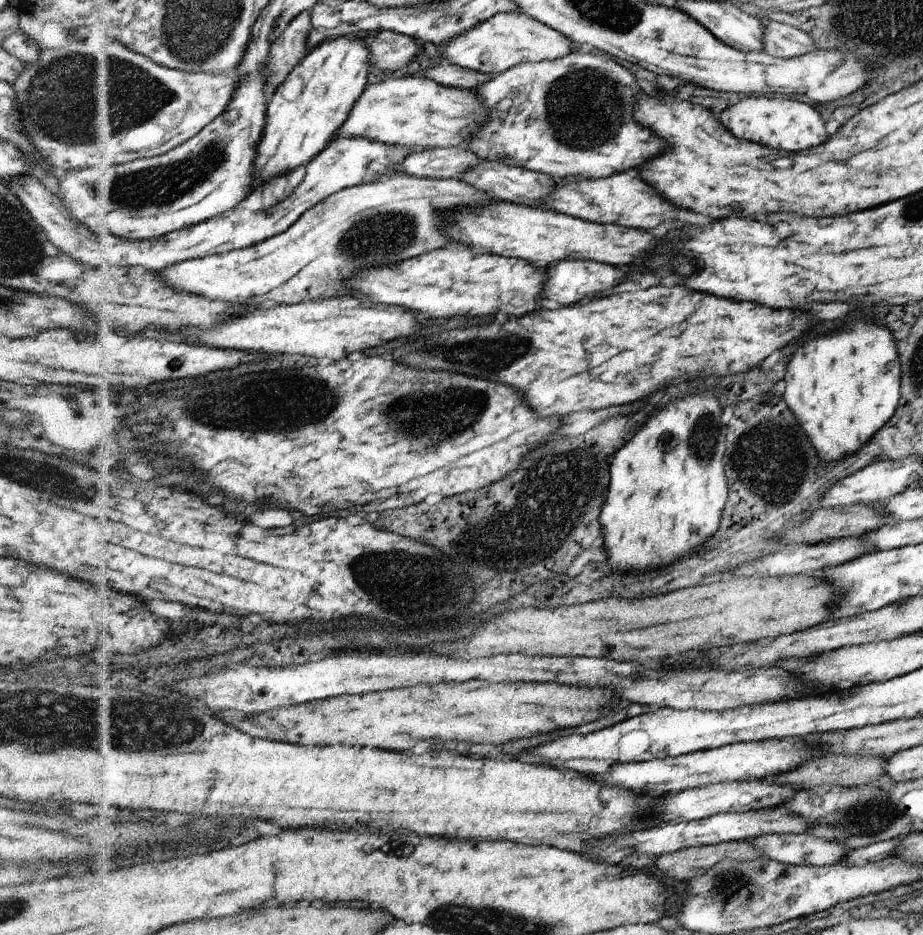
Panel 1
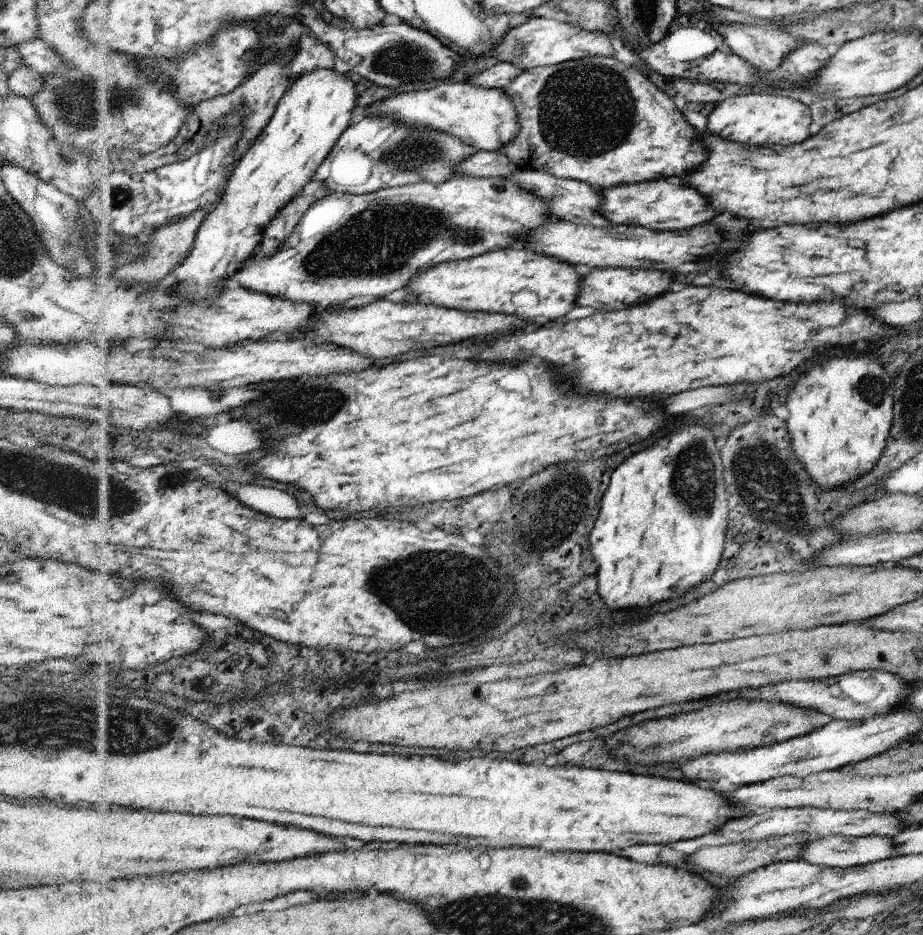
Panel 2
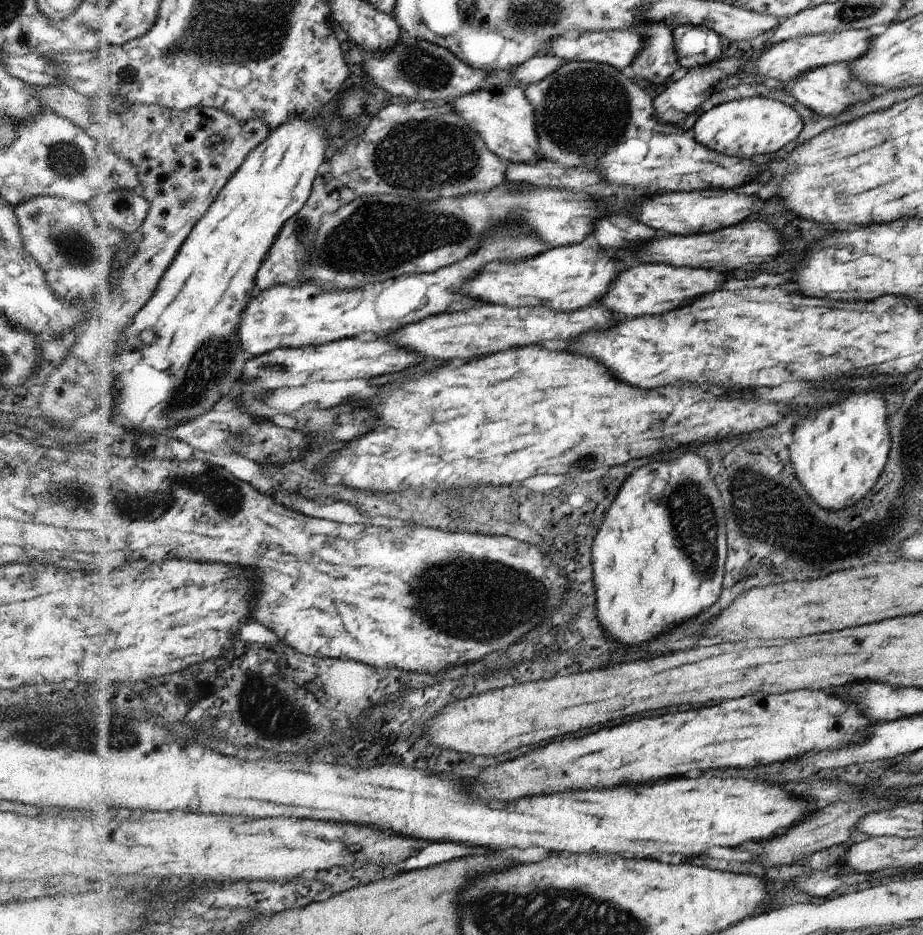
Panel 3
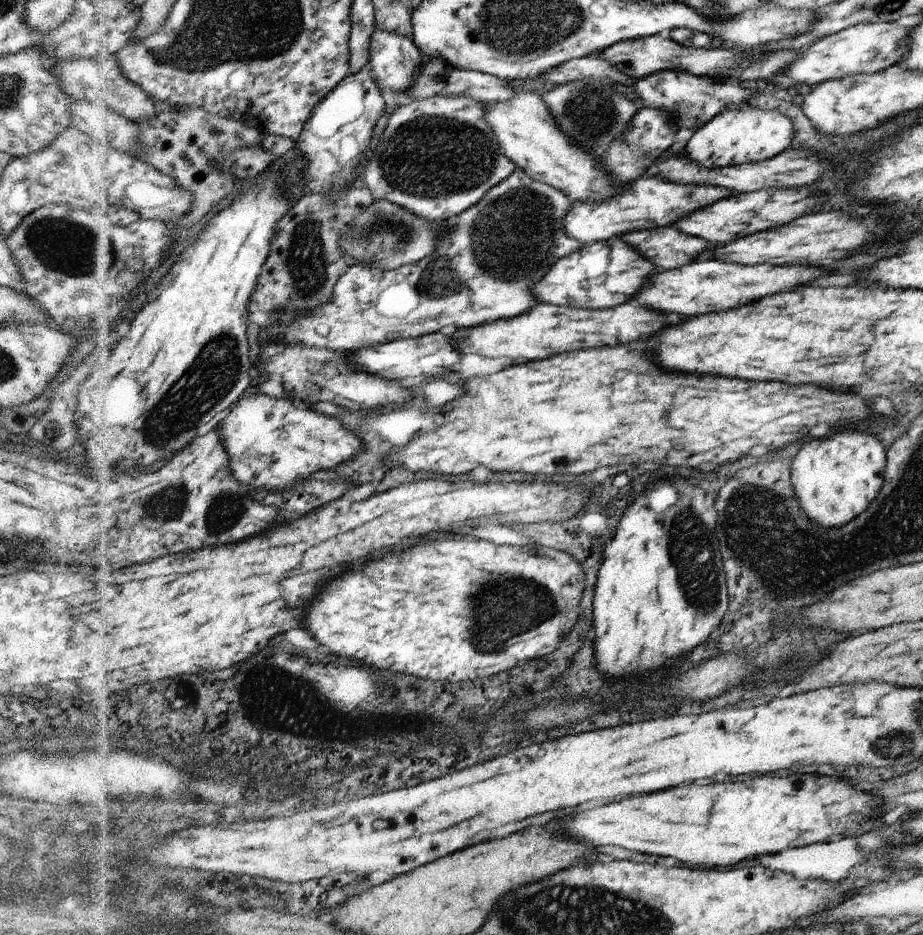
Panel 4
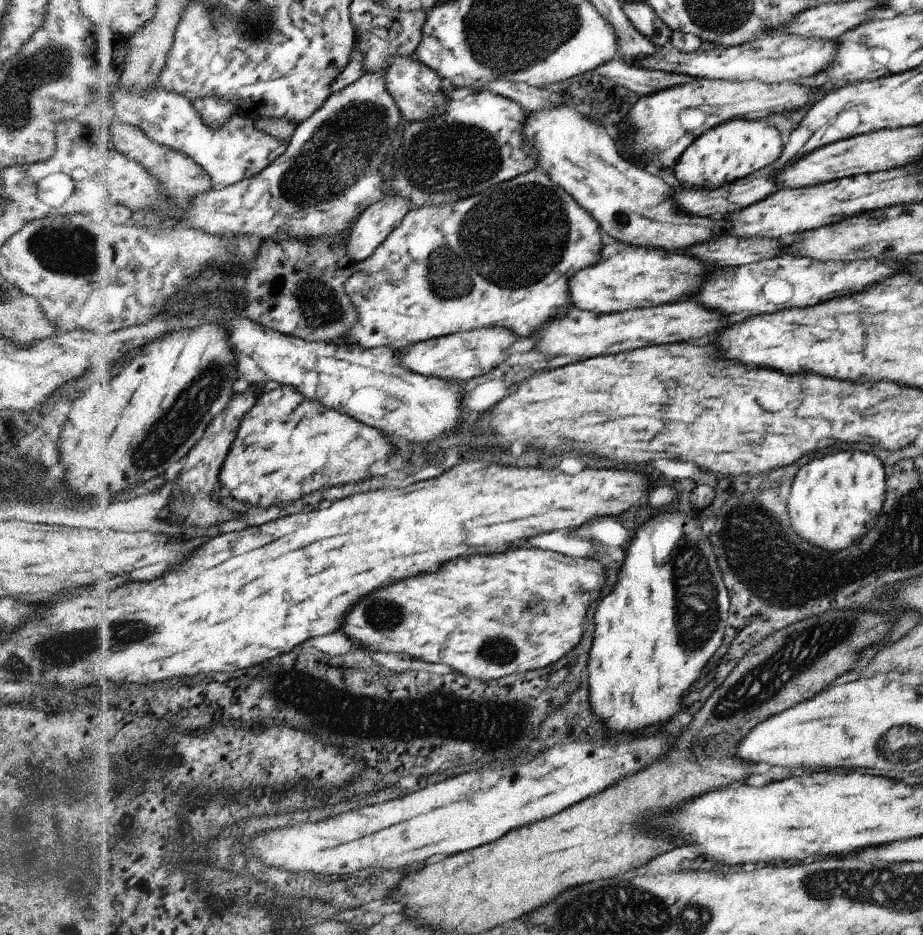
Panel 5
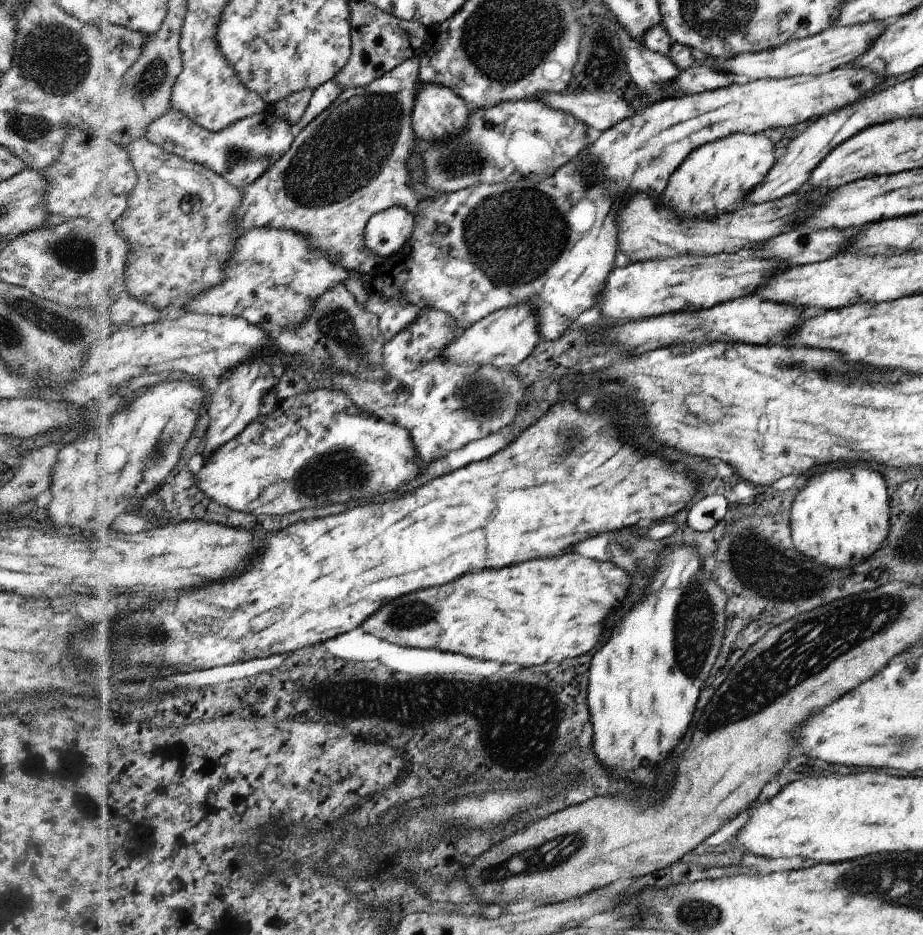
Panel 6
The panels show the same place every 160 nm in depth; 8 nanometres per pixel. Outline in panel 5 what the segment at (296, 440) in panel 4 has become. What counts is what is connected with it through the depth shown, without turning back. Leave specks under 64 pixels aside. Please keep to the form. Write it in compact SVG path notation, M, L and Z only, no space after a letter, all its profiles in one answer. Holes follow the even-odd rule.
M281 386L262 392L255 406L245 415L220 474L221 490L238 501L266 509L292 503L314 492L355 484L370 477L367 474L369 466L381 460L389 462L389 455L396 451L395 441L390 441L378 428L363 424L318 400L308 399L295 387Z

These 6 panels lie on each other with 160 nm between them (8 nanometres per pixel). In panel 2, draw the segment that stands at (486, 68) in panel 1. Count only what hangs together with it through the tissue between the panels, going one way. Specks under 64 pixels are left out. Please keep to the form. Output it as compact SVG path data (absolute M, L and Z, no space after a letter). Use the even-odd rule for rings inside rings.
M527 16L527 20L504 34L504 39L494 48L492 56L487 59L491 62L510 62L520 70L529 70L533 67L553 66L565 61L583 59L584 57L600 56L613 57L613 47L609 43L610 37L597 31L586 31L562 20L542 19L541 17Z

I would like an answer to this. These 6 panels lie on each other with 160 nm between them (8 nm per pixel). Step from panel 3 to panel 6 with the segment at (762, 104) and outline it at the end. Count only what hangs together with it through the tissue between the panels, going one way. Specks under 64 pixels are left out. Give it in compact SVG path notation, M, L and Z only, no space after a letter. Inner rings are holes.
M761 132L729 134L725 138L703 144L703 146L693 150L684 162L672 172L667 186L659 196L659 201L668 205L669 208L673 208L673 212L677 212L677 216L681 216L681 218L699 218L702 220L703 218L713 218L713 216L718 217L743 206L744 197L764 179L769 168L772 167L771 164L773 164L773 148L771 148L769 140L761 136Z

